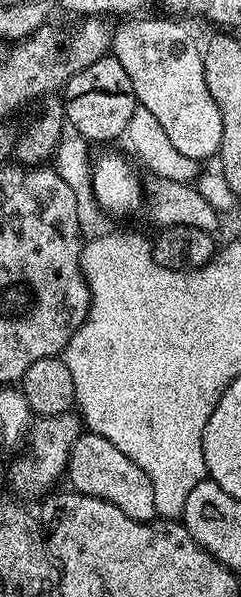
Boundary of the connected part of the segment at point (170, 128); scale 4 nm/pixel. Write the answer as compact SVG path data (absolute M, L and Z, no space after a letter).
M147 16L132 17L114 27L110 53L125 68L138 105L157 116L157 124L165 128L173 148L196 160L214 159L221 144L221 112L205 84L200 43L195 43L194 36L179 23L182 21L143 17Z

